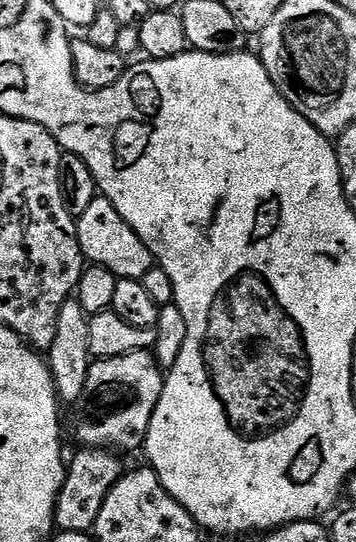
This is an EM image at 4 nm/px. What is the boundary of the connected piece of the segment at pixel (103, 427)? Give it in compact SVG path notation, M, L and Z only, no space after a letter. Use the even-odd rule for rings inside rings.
M127 353L124 356L106 357L94 360L89 366L83 393L70 410L72 411L71 425L75 428L76 439L80 441L78 444L89 449L106 449L108 451L119 451L115 449L135 449L138 445L140 448L140 446L142 446L147 440L149 423L152 421L153 411L156 409L156 405L159 402L161 391L163 390L164 380L165 377L162 370L155 362L154 356L149 353Z

